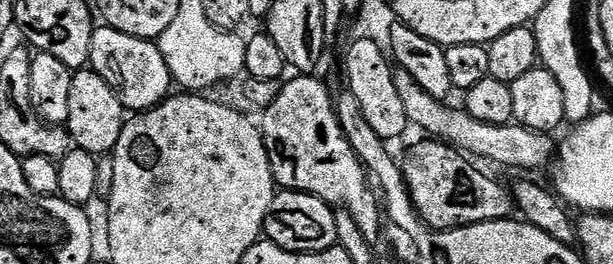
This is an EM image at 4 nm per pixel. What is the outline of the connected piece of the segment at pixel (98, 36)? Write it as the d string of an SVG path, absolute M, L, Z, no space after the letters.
M106 25L95 27L91 34L89 65L102 76L127 111L143 113L161 104L169 95L173 78L157 43L130 36Z

